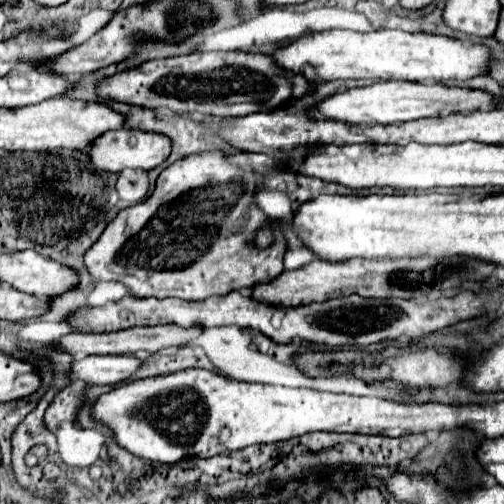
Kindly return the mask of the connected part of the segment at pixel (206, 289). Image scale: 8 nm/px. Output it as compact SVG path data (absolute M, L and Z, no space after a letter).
M208 151L188 155L166 167L146 201L122 209L114 221L106 225L98 241L84 253L84 267L92 281L122 283L132 297L178 297L184 301L204 301L212 295L228 295L230 291L272 281L284 271L284 245L272 249L248 249L244 241L268 221L268 217L254 205L254 187L258 175L252 169L228 165L222 151Z

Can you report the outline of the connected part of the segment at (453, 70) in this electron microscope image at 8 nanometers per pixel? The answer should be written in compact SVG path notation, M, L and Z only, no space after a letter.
M326 29L302 35L290 45L278 47L272 53L276 67L294 75L304 75L310 83L326 83L338 79L382 79L382 81L442 81L470 79L486 73L488 49L484 45L464 45L462 41L436 37L428 33L406 31L368 31Z

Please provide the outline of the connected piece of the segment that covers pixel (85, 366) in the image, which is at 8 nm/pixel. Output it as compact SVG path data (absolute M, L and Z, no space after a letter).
M90 355L74 359L68 369L70 381L82 381L84 385L116 385L128 379L142 359L136 355Z

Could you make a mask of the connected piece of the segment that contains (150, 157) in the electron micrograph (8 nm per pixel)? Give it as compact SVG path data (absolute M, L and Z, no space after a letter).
M118 129L118 131L108 131L104 135L100 135L90 151L88 151L88 159L92 161L92 165L98 171L106 171L106 173L118 173L122 169L144 169L150 171L156 165L160 165L166 157L170 155L170 139L160 135L160 133L146 133L146 131L138 131L138 129Z

